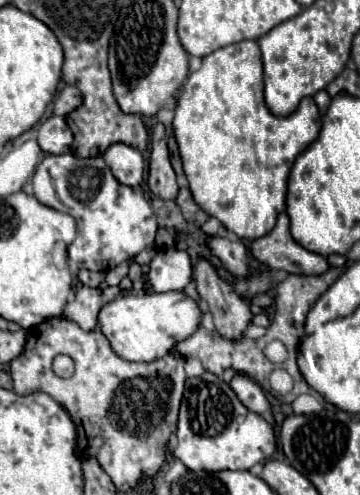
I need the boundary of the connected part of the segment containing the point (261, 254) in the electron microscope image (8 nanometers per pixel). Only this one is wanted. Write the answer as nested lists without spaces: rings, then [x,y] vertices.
[[[285,212],[279,214],[275,228],[267,236],[253,240],[251,254],[269,268],[285,270],[289,274],[319,276],[319,272],[327,272],[327,268],[331,268],[325,256],[307,252],[291,238],[289,218]]]

